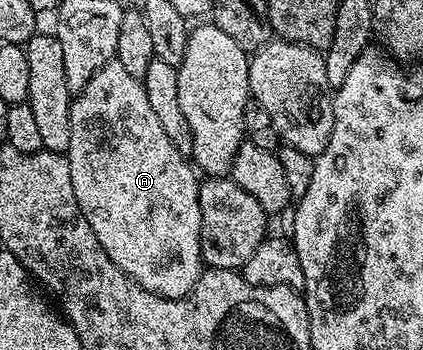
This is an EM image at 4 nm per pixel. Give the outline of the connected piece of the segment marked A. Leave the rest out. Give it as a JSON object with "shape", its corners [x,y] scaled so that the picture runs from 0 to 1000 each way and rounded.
{"shape":[[[277,171],[246,183],[208,229],[206,246],[187,260],[168,289],[165,340],[170,343],[170,411],[161,411],[154,446],[165,463],[170,549],[180,549],[180,583],[189,583],[189,606],[199,606],[199,629],[208,629],[217,663],[227,663],[227,686],[236,686],[236,709],[255,720],[255,743],[265,743],[274,766],[284,766],[350,834],[374,840],[383,851],[430,851],[459,820],[470,783],[482,769],[473,720],[473,560],[468,557],[473,509],[461,477],[444,460],[442,443],[428,440],[416,411],[397,400],[385,360],[378,357],[371,331],[359,323],[359,306],[350,300],[345,254],[336,249],[336,226],[312,217],[312,206],[296,200],[293,183],[284,183]]]}

